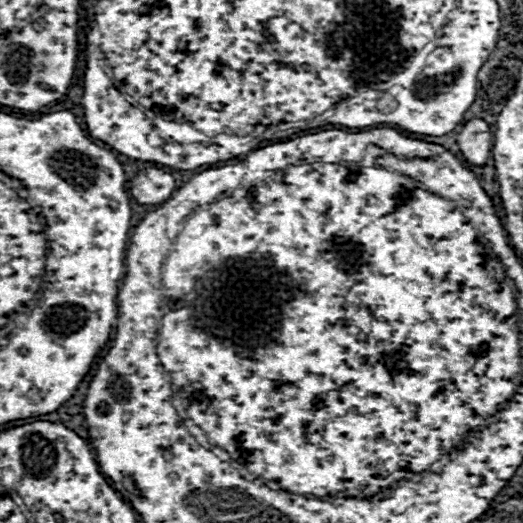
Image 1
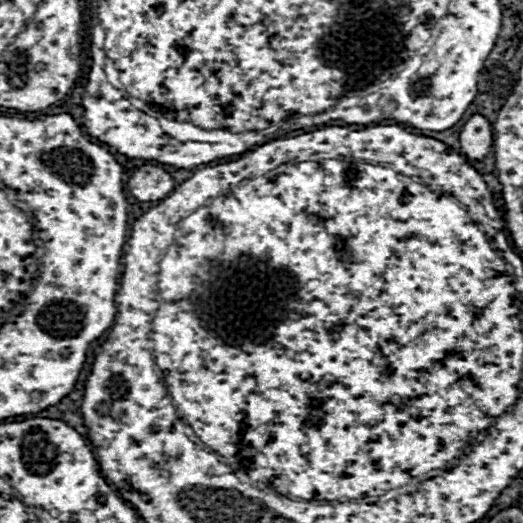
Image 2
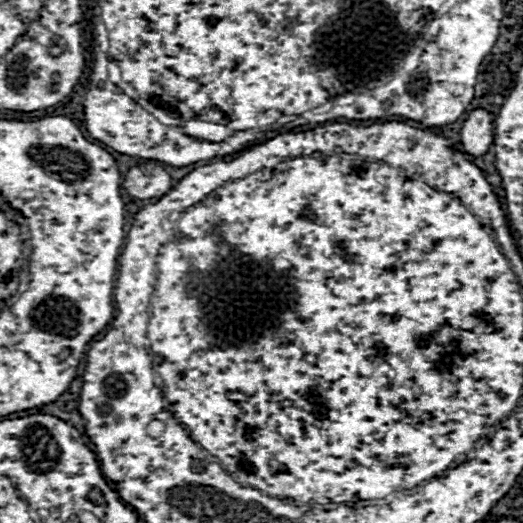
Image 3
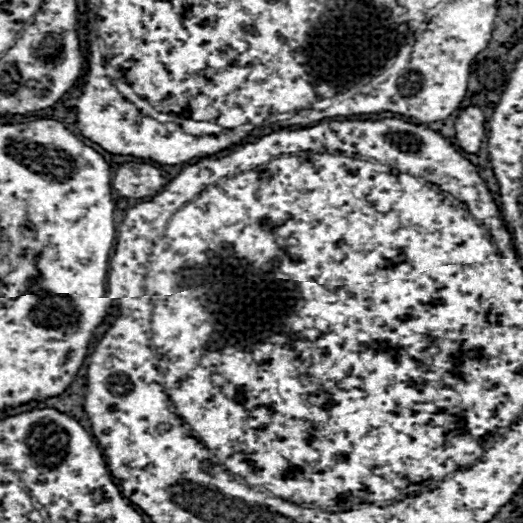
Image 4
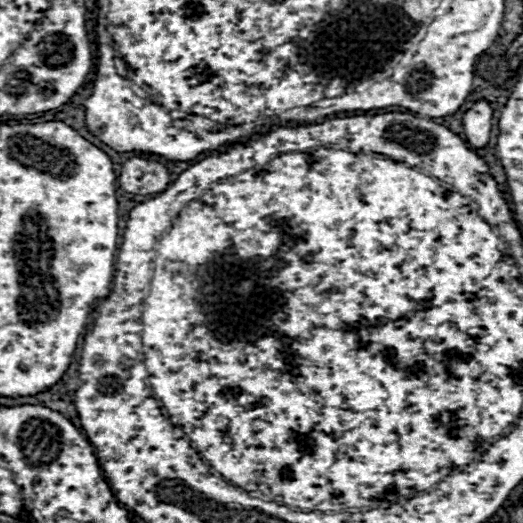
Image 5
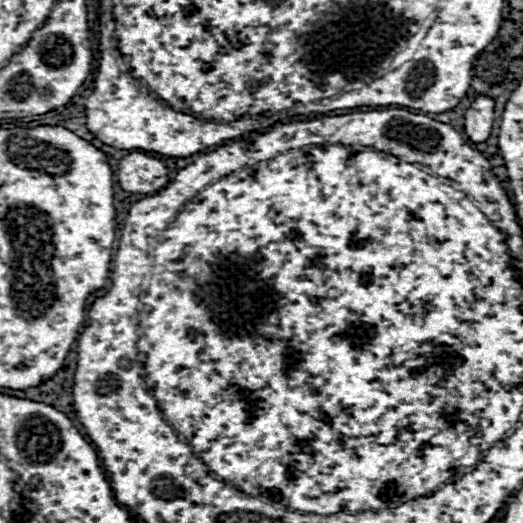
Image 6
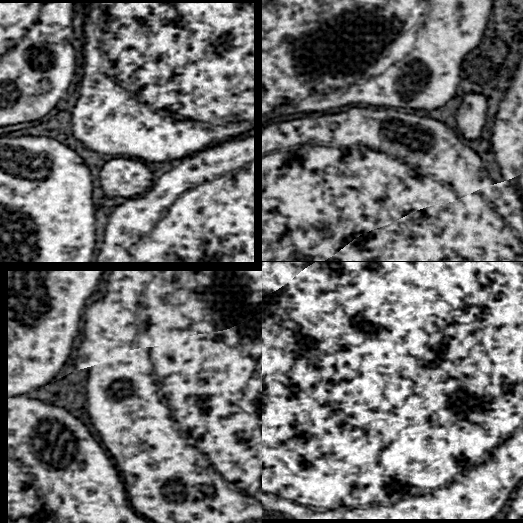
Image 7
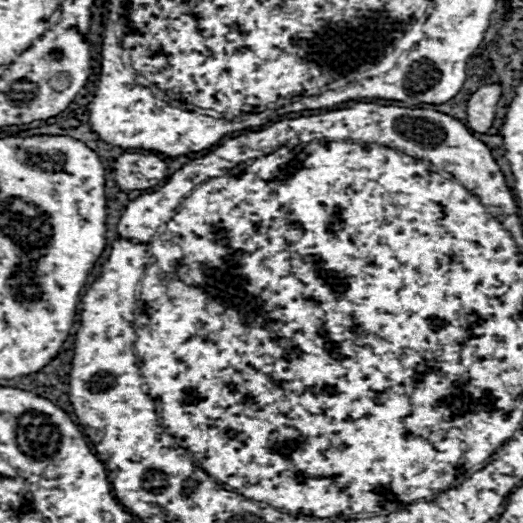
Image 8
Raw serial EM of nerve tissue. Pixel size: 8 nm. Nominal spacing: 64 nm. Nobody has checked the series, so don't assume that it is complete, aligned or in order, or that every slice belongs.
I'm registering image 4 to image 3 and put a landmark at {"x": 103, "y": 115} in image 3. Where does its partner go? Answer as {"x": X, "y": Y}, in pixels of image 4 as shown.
{"x": 96, "y": 116}

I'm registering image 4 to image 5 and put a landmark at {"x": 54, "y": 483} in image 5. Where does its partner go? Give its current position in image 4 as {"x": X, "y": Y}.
{"x": 61, "y": 482}

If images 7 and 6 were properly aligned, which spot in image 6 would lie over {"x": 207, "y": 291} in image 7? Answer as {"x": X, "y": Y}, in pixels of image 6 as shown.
{"x": 207, "y": 279}

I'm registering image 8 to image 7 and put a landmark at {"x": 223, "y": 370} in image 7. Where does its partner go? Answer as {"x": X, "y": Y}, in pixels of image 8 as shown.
{"x": 208, "y": 364}

